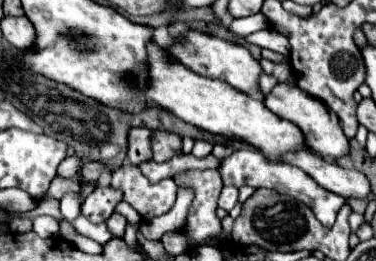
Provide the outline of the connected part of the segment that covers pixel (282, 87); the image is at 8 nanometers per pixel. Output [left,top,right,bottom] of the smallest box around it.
[264,83,350,161]

